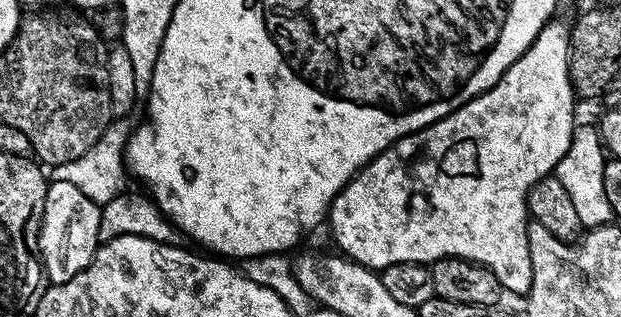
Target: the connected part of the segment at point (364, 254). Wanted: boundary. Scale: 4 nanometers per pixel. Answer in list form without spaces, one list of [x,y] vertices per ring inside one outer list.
[[[554,18],[542,27],[540,34],[536,34],[532,46],[528,46],[525,54],[516,62],[512,62],[512,66],[508,66],[506,73],[488,91],[473,96],[469,102],[461,104],[456,111],[450,112],[445,118],[434,124],[426,125],[419,132],[414,132],[410,136],[401,136],[395,144],[391,144],[389,148],[375,156],[369,164],[364,165],[343,186],[340,194],[334,197],[330,203],[328,213],[330,232],[334,235],[335,242],[338,243],[337,251],[341,255],[355,260],[356,263],[375,270],[381,270],[400,262],[429,266],[435,260],[447,260],[449,256],[455,256],[461,260],[471,260],[473,264],[480,264],[484,268],[490,268],[507,293],[515,292],[519,298],[525,297],[532,286],[532,262],[526,233],[528,223],[526,196],[532,190],[532,186],[536,186],[536,182],[540,182],[540,178],[551,175],[555,171],[557,164],[568,151],[576,127],[574,100],[576,101],[576,93],[570,81],[570,28],[562,25],[558,18]]]

